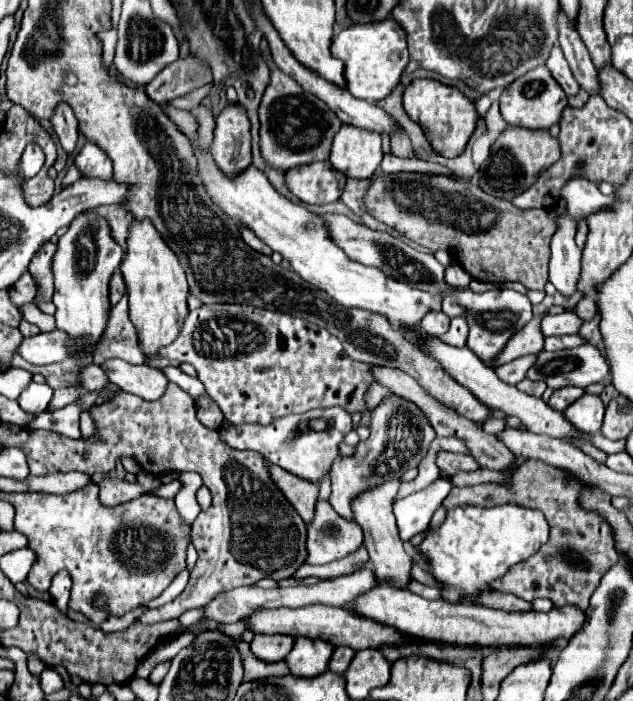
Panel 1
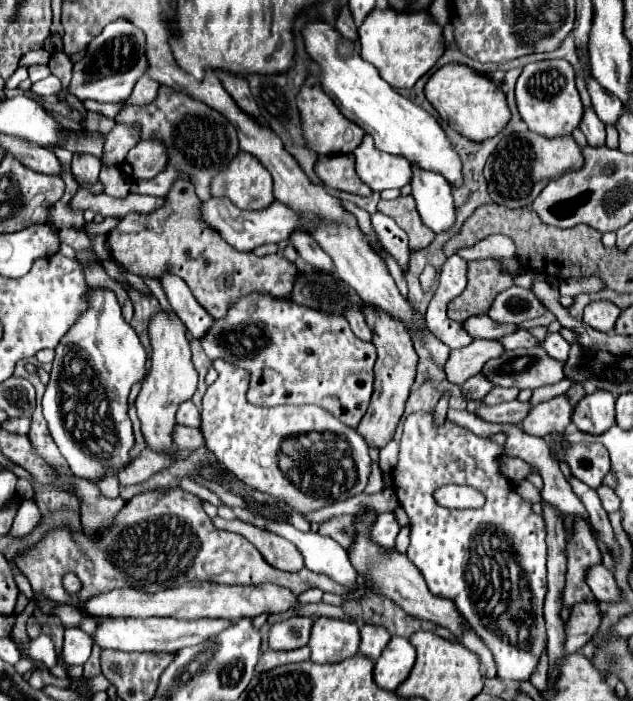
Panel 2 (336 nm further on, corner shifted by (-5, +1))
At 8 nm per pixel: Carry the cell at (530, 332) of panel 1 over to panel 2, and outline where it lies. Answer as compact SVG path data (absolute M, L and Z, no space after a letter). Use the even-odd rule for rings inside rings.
M475 338L469 346L451 350L449 362L445 364L447 380L453 384L465 384L473 374L479 374L485 362L491 358L499 358L505 352L503 344L497 340L481 340Z

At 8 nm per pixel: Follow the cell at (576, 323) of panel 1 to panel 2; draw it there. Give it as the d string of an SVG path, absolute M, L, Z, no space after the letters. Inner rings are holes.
M479 314L479 316L471 316L463 322L465 330L473 336L473 338L489 338L489 340L499 340L507 334L517 332L519 328L515 324L499 324L493 322L487 314Z

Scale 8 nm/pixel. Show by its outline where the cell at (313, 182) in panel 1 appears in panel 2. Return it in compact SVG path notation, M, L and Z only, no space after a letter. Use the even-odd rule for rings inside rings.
M353 154L319 156L315 162L315 174L329 188L359 194L359 196L371 196L371 188L365 182L361 182L361 178L355 172Z

